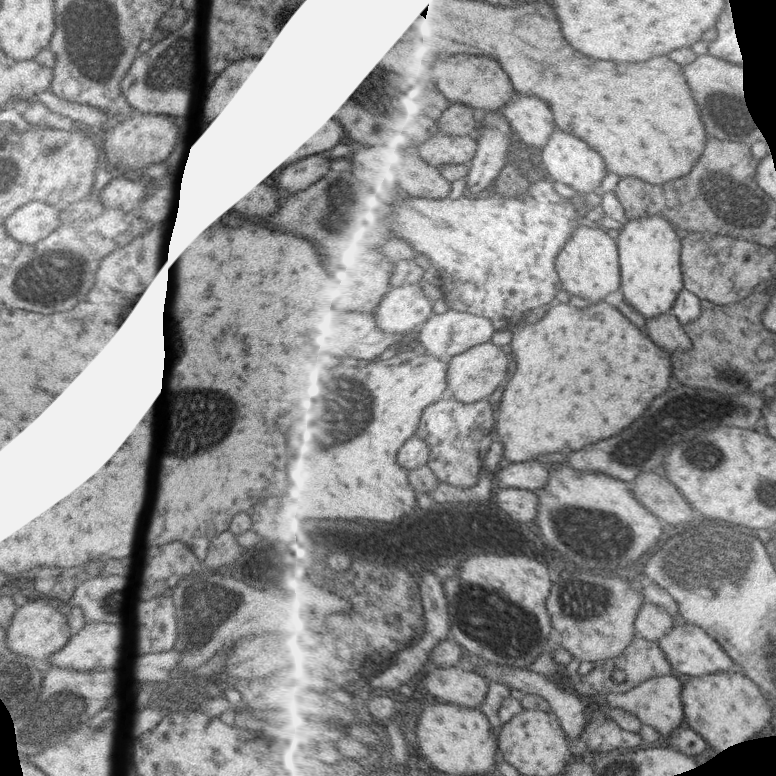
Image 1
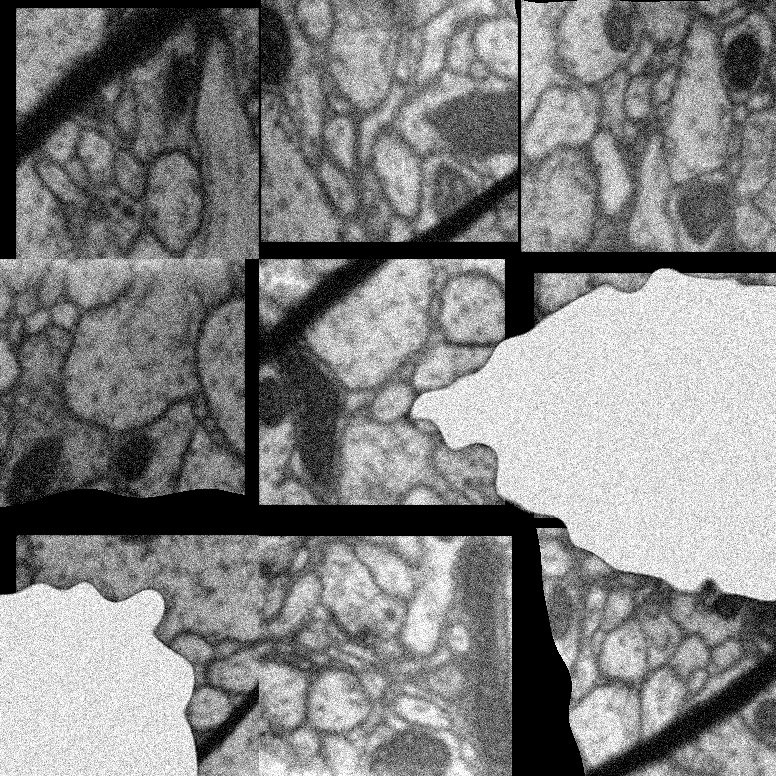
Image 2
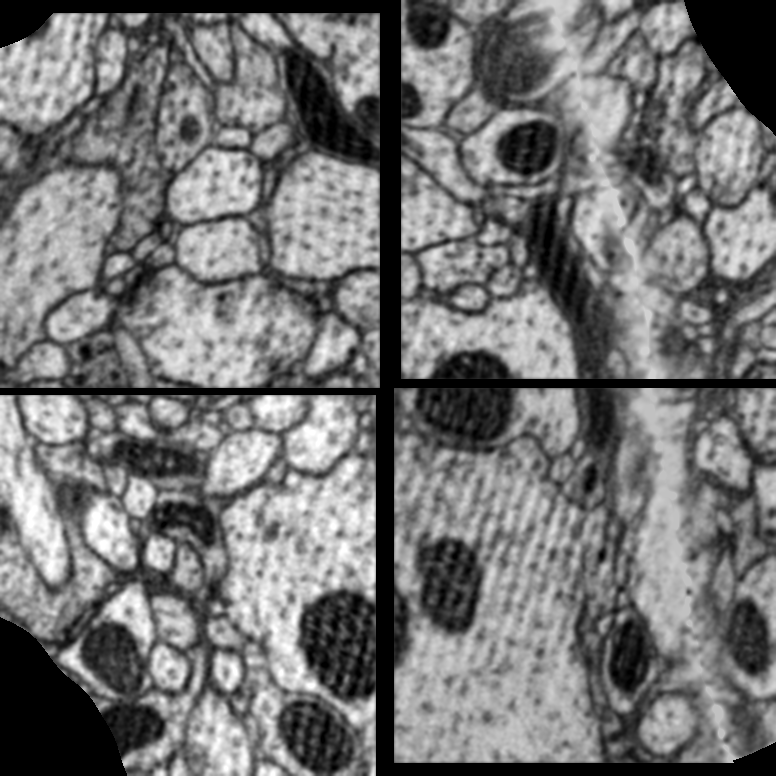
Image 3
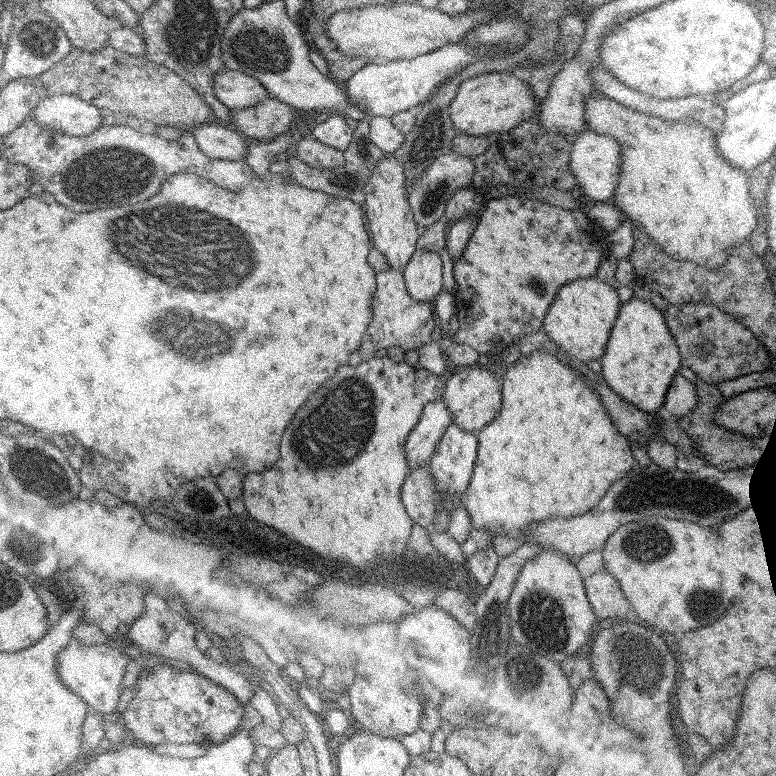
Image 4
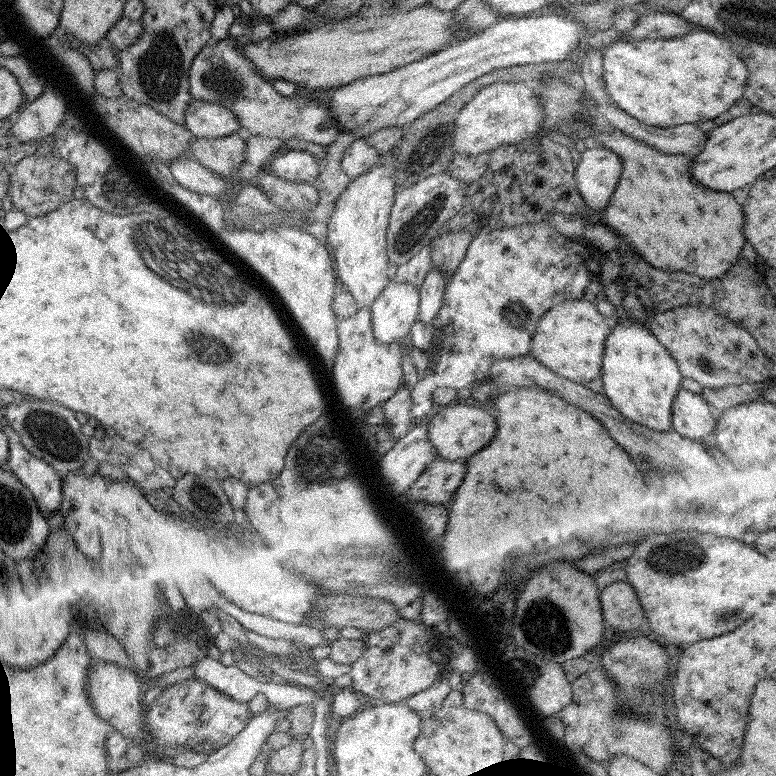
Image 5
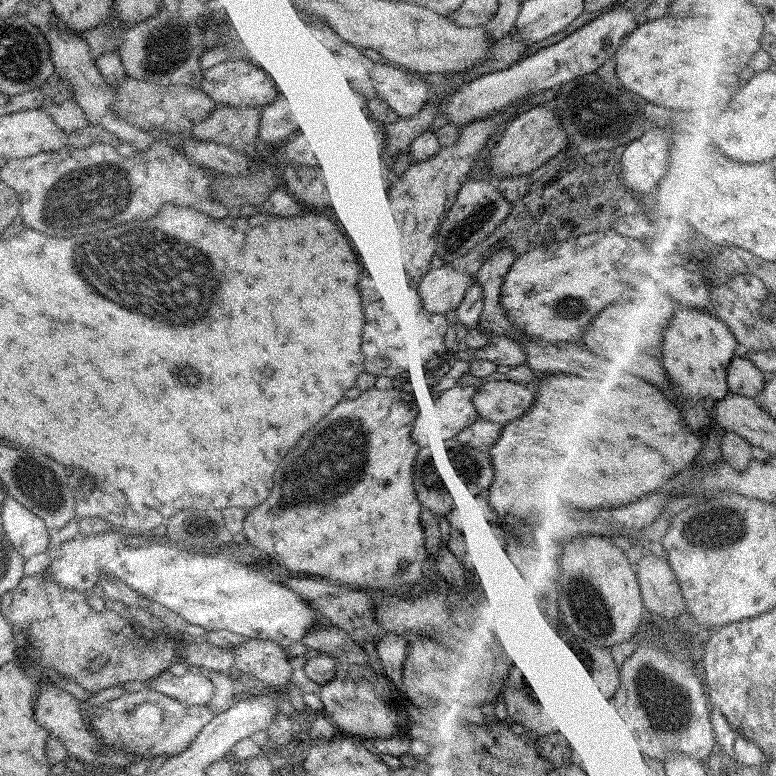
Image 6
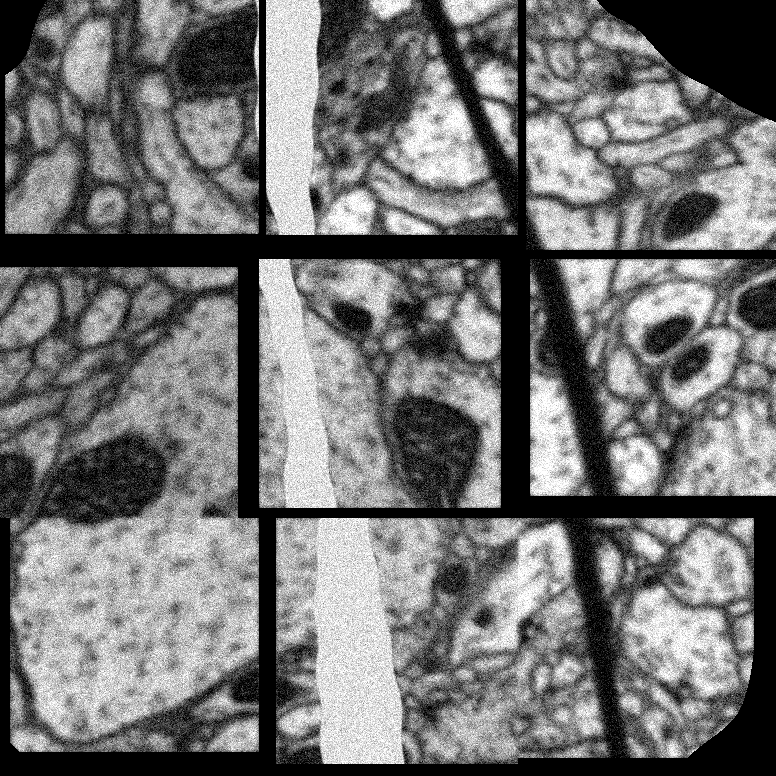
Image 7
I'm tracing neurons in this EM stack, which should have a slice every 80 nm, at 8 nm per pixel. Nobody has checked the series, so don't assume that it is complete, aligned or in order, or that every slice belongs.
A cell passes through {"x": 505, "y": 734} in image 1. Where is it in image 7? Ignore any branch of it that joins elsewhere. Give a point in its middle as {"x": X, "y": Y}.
{"x": 714, "y": 566}

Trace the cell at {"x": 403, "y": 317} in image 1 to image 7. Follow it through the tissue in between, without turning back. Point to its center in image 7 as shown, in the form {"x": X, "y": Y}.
{"x": 347, "y": 220}

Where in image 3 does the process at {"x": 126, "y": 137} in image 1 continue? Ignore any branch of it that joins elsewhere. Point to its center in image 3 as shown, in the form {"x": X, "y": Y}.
{"x": 170, "y": 668}

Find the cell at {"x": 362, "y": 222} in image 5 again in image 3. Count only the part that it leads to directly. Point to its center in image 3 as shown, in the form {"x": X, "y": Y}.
{"x": 241, "y": 458}

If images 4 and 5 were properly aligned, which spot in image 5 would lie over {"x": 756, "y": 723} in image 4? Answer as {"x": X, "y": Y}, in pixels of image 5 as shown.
{"x": 759, "y": 728}

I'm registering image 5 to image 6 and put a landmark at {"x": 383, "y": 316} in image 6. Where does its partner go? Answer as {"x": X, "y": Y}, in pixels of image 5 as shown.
{"x": 355, "y": 332}

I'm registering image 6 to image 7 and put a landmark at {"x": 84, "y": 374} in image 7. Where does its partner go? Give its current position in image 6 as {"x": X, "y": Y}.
{"x": 231, "y": 174}

